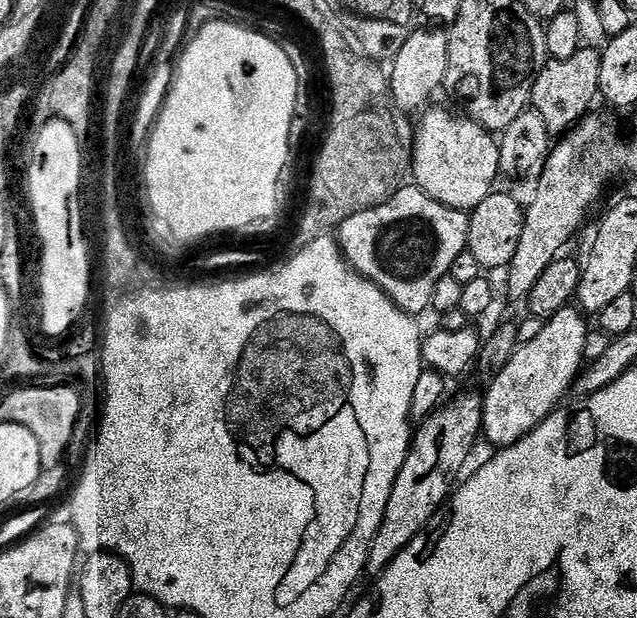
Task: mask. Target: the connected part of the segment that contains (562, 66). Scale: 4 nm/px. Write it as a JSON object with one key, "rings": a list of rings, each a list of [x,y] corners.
{"rings":[[[580,48],[569,59],[548,61],[547,67],[537,76],[538,89],[531,96],[533,110],[544,117],[552,135],[563,136],[576,124],[588,117],[595,98],[600,97],[599,77],[601,76],[602,53],[598,49]]]}

